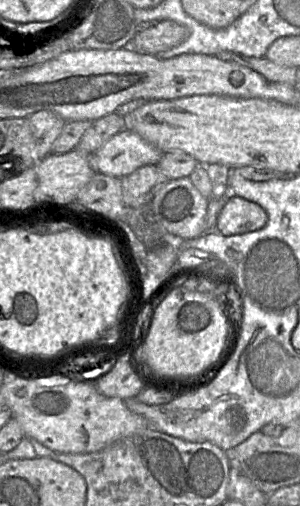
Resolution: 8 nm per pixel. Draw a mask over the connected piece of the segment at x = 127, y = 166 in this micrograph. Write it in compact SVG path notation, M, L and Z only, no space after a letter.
M123 129L90 157L94 173L122 178L144 165L157 165L162 155L137 133Z

